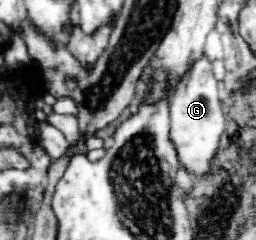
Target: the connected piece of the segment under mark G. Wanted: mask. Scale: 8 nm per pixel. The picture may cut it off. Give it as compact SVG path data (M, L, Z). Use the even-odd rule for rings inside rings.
M207 58L197 60L191 70L183 76L177 84L175 96L169 100L169 114L171 114L171 132L169 140L177 150L179 164L195 174L205 176L211 172L211 160L219 150L221 134L225 132L225 114L221 110L221 102L217 96L217 80L211 72L211 62Z

